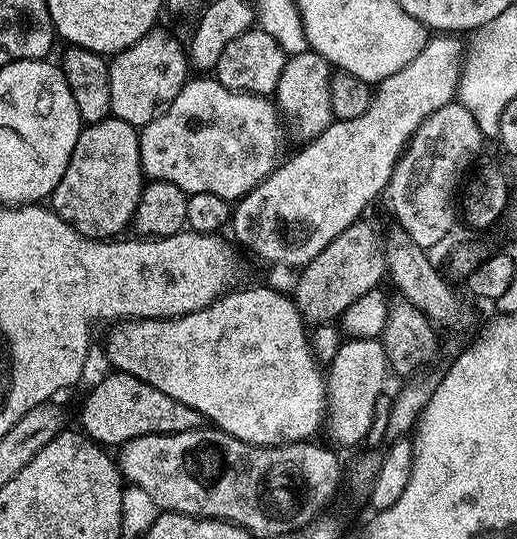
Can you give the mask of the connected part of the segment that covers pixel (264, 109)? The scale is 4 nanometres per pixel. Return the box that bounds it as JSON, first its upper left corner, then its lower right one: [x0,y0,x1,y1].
[138,76,280,200]

